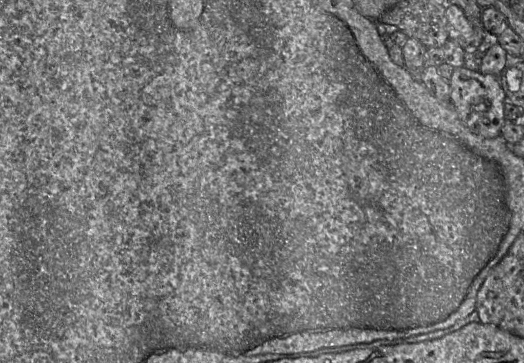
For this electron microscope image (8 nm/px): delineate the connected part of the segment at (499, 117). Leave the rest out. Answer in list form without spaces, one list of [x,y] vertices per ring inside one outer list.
[[[454,68],[450,78],[450,103],[454,106],[463,124],[473,133],[485,138],[496,138],[501,135],[505,123],[506,94],[499,82],[499,76],[482,74],[467,68]]]

